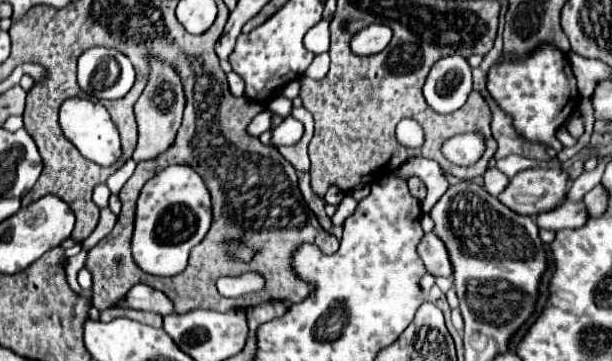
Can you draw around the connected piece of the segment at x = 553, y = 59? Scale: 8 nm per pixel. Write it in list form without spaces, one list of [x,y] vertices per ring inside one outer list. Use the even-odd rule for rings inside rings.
[[[543,48],[543,52],[535,52],[535,56],[519,60],[519,64],[511,64],[501,56],[501,64],[493,66],[489,72],[487,88],[497,104],[513,116],[515,130],[521,136],[531,142],[541,142],[557,152],[563,150],[563,144],[555,138],[555,132],[565,120],[563,108],[571,98],[571,90],[577,90],[575,76],[569,62],[563,60],[563,52],[555,52],[555,48]]]

